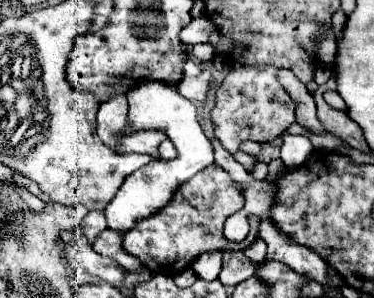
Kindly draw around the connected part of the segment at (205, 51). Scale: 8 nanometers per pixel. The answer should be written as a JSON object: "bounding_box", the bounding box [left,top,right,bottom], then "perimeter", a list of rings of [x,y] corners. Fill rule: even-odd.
{"bounding_box":[191,43,216,61],"perimeter":[[[210,43],[193,46],[191,53],[199,61],[212,60],[216,56],[215,48]]]}

